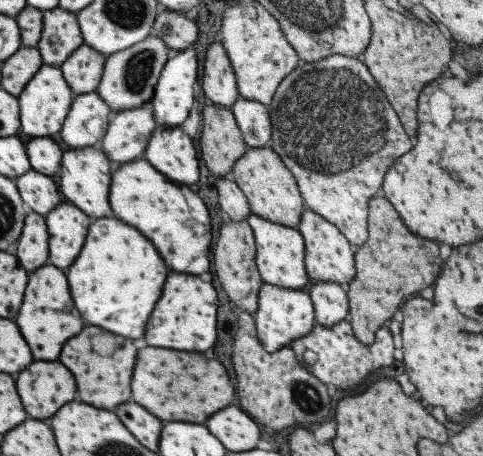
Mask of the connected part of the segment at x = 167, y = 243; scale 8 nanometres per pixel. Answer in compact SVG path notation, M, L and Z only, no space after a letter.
M145 160L121 164L111 176L109 208L117 220L139 230L155 246L165 266L173 272L203 274L209 270L209 214L199 196L187 186L169 182Z

